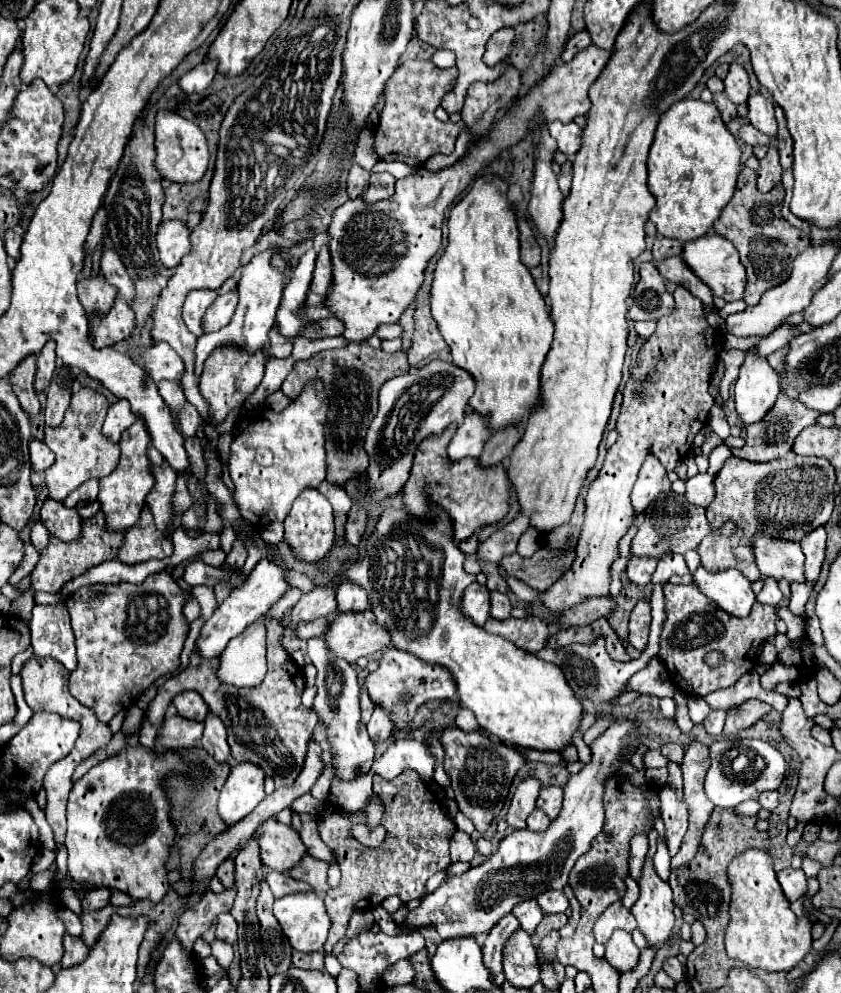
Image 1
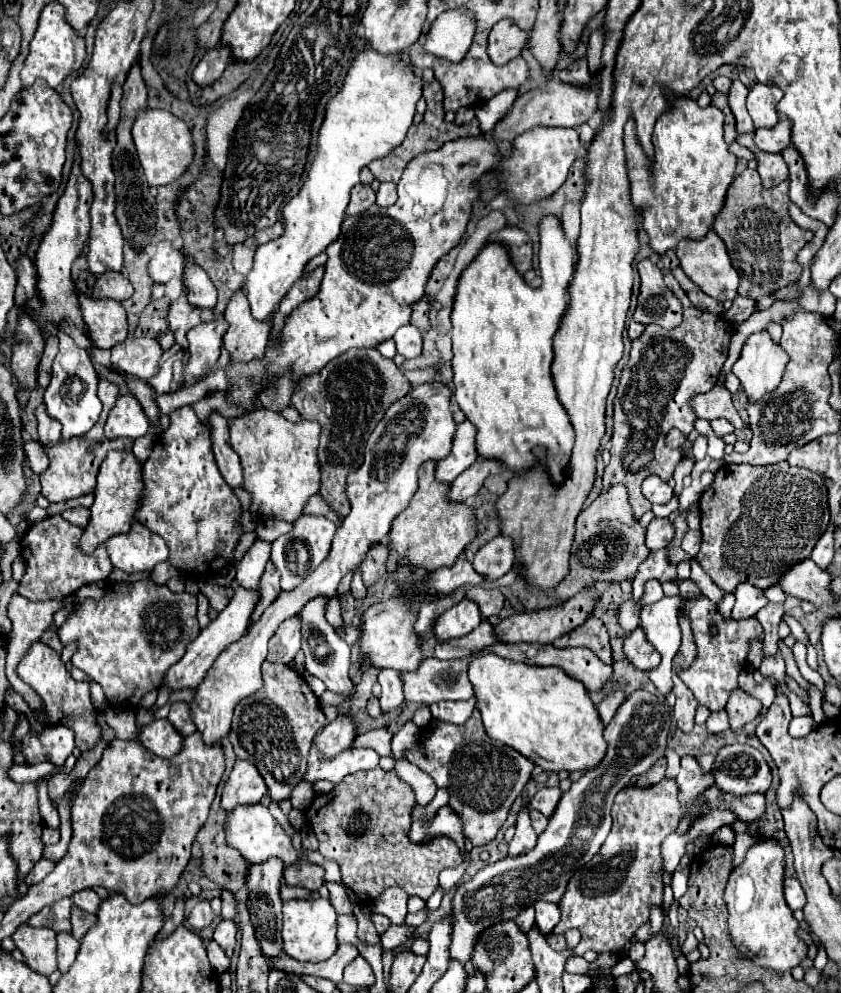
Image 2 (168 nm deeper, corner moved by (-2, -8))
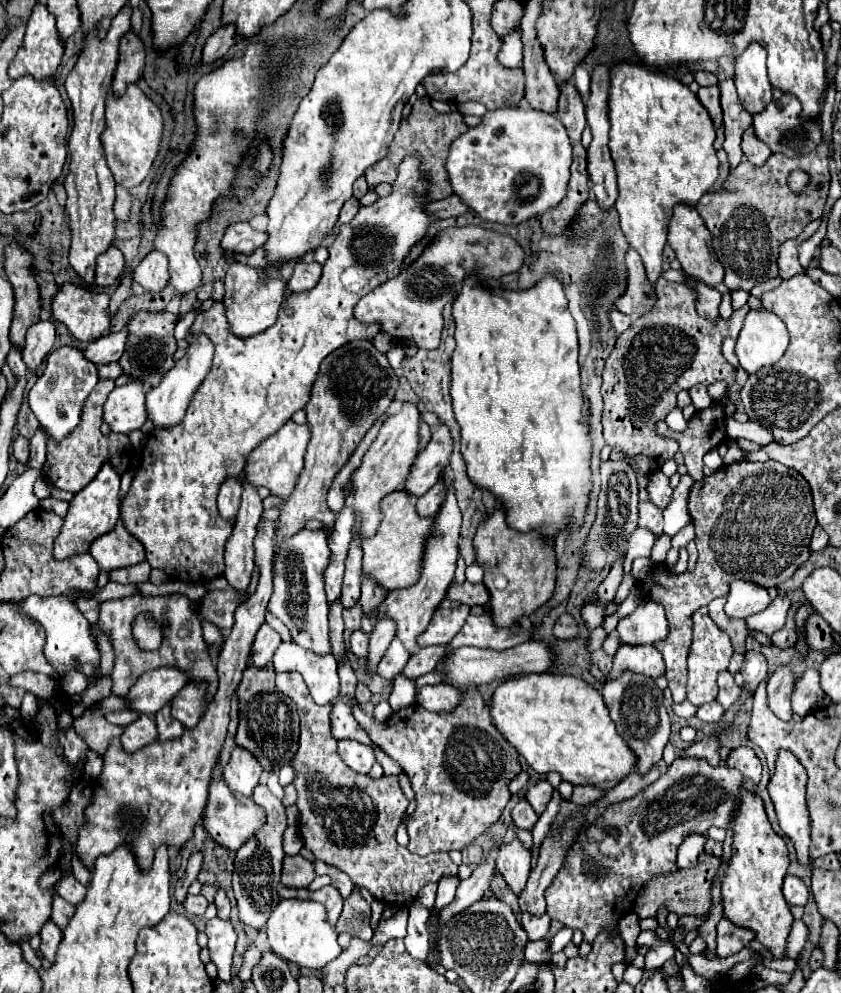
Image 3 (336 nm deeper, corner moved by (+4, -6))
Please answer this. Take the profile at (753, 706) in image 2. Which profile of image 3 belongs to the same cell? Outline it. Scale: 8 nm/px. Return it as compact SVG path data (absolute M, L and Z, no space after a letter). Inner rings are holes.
M728 670L718 674L718 702L722 704L724 710L728 710L728 706L732 706L732 702L736 702L736 698L740 696L740 686L736 686L732 674Z

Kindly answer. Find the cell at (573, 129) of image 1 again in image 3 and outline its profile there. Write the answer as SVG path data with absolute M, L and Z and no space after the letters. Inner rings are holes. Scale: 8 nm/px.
M516 106L486 112L478 126L472 126L462 136L458 136L450 144L444 168L452 192L482 220L498 224L520 224L556 208L562 202L570 180L570 162L572 150L562 122L554 114L544 114L542 110L528 106Z

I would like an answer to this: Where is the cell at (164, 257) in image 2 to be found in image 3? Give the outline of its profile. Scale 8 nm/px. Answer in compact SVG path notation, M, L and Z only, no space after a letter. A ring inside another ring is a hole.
M152 250L134 270L132 280L138 282L146 292L158 294L168 284L168 258L164 254Z

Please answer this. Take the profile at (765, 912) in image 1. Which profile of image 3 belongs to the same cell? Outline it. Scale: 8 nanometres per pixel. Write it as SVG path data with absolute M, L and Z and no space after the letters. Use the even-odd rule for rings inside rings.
M748 788L740 792L740 804L730 822L730 830L732 856L728 862L726 876L722 880L724 916L742 928L754 930L756 940L770 948L776 958L782 958L786 938L794 922L790 906L782 896L782 880L788 872L790 862L786 842L772 830L762 806L762 798L756 792L750 792Z

